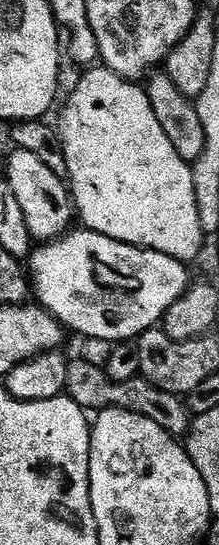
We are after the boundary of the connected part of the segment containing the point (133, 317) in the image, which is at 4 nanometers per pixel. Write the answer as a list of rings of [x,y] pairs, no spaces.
[[[86,230],[68,231],[67,235],[59,237],[57,240],[48,240],[40,243],[38,247],[32,251],[29,257],[29,280],[33,285],[33,296],[49,315],[57,317],[59,323],[64,329],[76,332],[79,336],[88,336],[91,340],[111,340],[110,342],[131,342],[136,338],[156,327],[162,321],[164,314],[169,310],[169,306],[173,306],[173,302],[177,302],[177,298],[181,298],[183,293],[189,287],[189,279],[187,280],[188,265],[177,258],[169,258],[169,254],[161,254],[154,252],[148,248],[138,248],[132,244],[125,242],[117,242],[113,238],[109,238],[105,234],[97,234]]]

